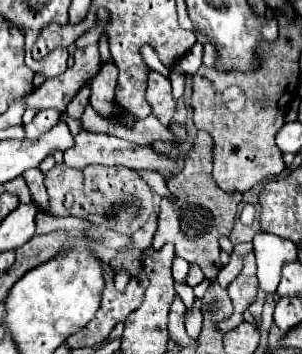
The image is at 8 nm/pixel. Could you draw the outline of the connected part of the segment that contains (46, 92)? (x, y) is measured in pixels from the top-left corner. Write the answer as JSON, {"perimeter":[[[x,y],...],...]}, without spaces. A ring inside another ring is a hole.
{"perimeter":[[[95,44],[83,50],[75,50],[73,56],[75,56],[75,66],[67,70],[63,76],[45,80],[45,84],[39,86],[27,98],[29,108],[35,108],[35,110],[55,108],[63,112],[69,100],[97,74],[101,60],[99,60],[99,50]]]}

